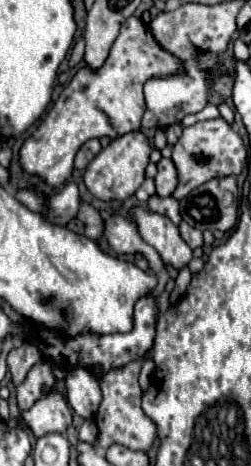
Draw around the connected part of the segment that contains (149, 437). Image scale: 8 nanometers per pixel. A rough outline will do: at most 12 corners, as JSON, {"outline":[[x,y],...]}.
{"outline":[[141,362],[99,376],[99,446],[149,450],[141,408]]}

